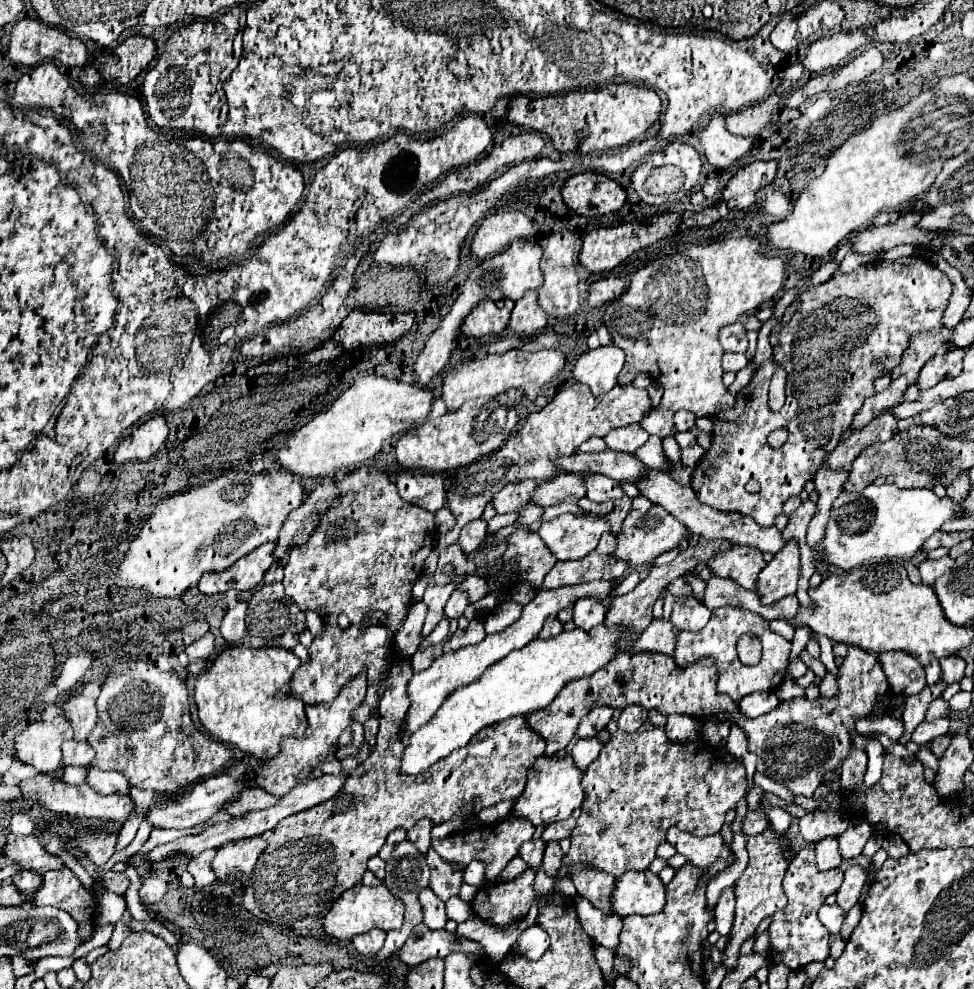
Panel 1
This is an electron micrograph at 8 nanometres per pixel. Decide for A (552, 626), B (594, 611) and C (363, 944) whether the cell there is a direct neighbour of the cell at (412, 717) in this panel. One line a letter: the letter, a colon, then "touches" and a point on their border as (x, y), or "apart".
A: touches (543, 623)
B: touches (590, 598)
C: apart

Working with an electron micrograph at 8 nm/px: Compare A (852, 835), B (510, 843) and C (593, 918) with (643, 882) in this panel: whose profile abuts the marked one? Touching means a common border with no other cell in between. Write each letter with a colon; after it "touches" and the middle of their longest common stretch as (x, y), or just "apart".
A: apart
B: apart
C: touches (617, 915)

